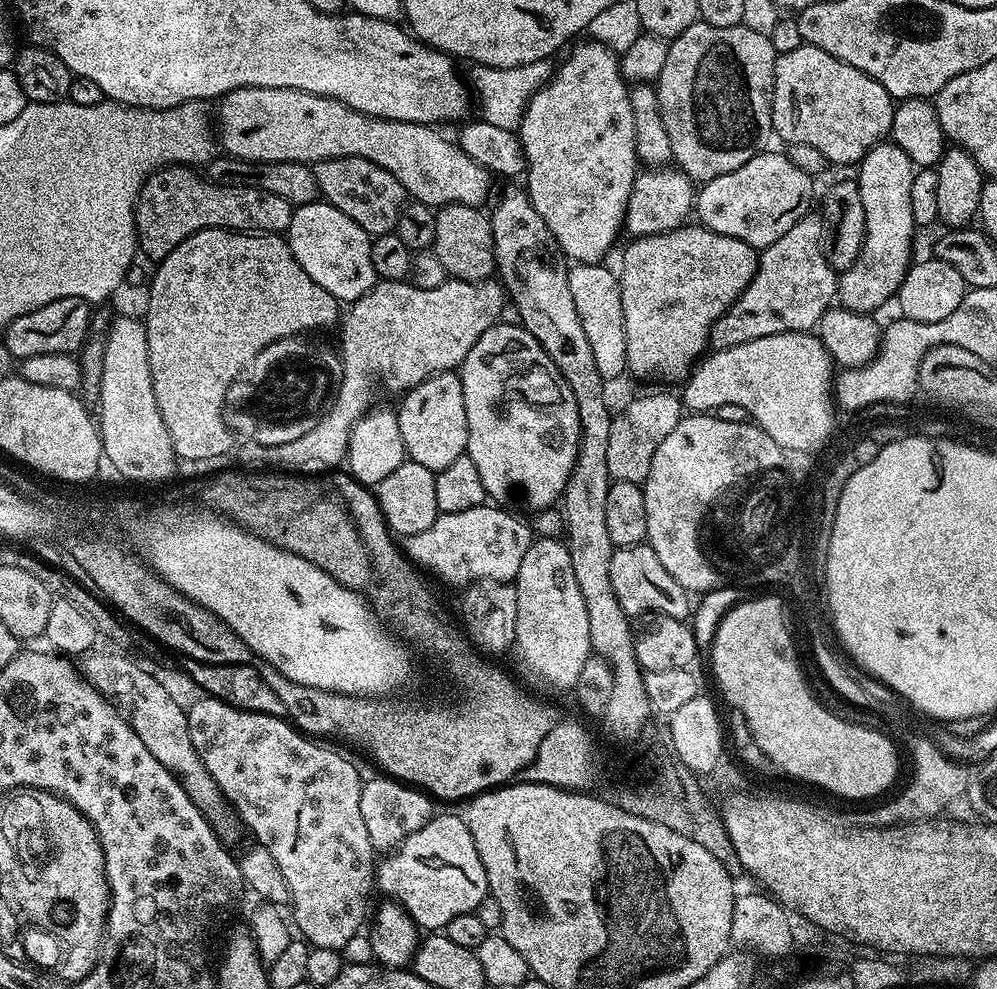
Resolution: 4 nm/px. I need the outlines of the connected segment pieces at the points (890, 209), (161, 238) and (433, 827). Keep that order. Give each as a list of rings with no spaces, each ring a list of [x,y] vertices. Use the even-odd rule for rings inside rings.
[[[891,142],[876,144],[858,165],[858,183],[862,210],[866,214],[864,245],[854,262],[838,276],[838,300],[855,312],[875,313],[900,291],[900,283],[913,263],[912,231],[917,227],[910,214],[910,185],[914,182],[914,165],[906,150]]]
[[[165,166],[152,173],[144,185],[140,187],[140,194],[136,198],[136,238],[138,248],[152,259],[159,262],[169,256],[187,236],[200,232],[203,228],[226,228],[229,230],[243,230],[253,234],[284,234],[287,233],[294,205],[278,194],[262,192],[255,186],[217,186],[211,182],[199,180],[191,176],[188,170],[173,170]]]
[[[433,815],[422,830],[414,830],[399,848],[385,856],[388,857],[379,861],[376,870],[375,887],[404,908],[420,930],[442,930],[450,918],[475,912],[482,898],[489,895],[486,870],[463,815]]]

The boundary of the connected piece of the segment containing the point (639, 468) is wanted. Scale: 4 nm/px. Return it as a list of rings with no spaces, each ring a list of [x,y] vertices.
[[[652,392],[632,400],[619,413],[613,415],[610,426],[610,442],[606,453],[606,470],[612,480],[618,482],[634,482],[643,485],[650,474],[650,462],[654,462],[654,454],[658,446],[678,426],[682,419],[682,400],[672,392]]]

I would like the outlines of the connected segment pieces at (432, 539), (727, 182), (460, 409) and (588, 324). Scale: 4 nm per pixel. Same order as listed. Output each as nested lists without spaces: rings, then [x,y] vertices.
[[[485,502],[470,510],[458,510],[458,514],[439,513],[428,529],[407,537],[402,547],[413,564],[427,570],[437,581],[467,586],[474,580],[515,581],[533,539],[534,533],[525,521],[523,524],[503,507]]]
[[[765,150],[759,152],[746,166],[738,166],[738,170],[730,170],[730,174],[722,174],[713,180],[705,180],[699,185],[694,196],[694,212],[699,223],[703,227],[714,230],[718,234],[726,234],[730,238],[738,238],[746,242],[750,247],[763,250],[770,247],[794,222],[798,222],[803,216],[809,215],[812,204],[813,177],[802,174],[794,162],[783,151],[772,152]]]
[[[455,371],[439,372],[426,378],[403,393],[401,400],[404,401],[398,407],[396,417],[407,459],[438,473],[450,466],[454,458],[465,455],[468,447],[466,402],[462,398],[462,382]]]
[[[573,263],[568,269],[570,278],[570,294],[574,297],[574,306],[578,310],[578,318],[582,318],[582,330],[586,330],[586,338],[590,341],[590,350],[594,350],[594,362],[598,362],[598,374],[606,382],[616,380],[625,375],[626,362],[626,322],[622,314],[622,290],[620,278],[615,271],[604,268],[603,263]]]

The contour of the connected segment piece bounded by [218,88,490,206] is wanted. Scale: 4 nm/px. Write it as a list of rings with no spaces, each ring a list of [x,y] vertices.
[[[236,88],[233,92],[229,92],[227,96],[219,101],[220,104],[220,132],[218,128],[218,140],[224,143],[224,148],[229,157],[235,158],[241,162],[259,162],[261,164],[281,164],[287,160],[298,164],[311,165],[318,160],[333,160],[334,158],[342,158],[343,156],[361,156],[370,162],[374,162],[378,166],[382,166],[390,174],[394,174],[396,181],[403,186],[405,193],[413,201],[426,204],[429,206],[443,206],[445,204],[475,204],[483,205],[483,200],[488,196],[488,180],[490,173],[483,168],[478,162],[474,162],[468,157],[459,143],[447,140],[444,136],[436,133],[435,127],[427,124],[411,124],[410,122],[402,122],[401,120],[381,120],[374,116],[365,116],[362,112],[356,112],[352,108],[347,108],[345,104],[339,100],[331,100],[329,96],[315,96],[313,92],[299,92],[297,88]]]

